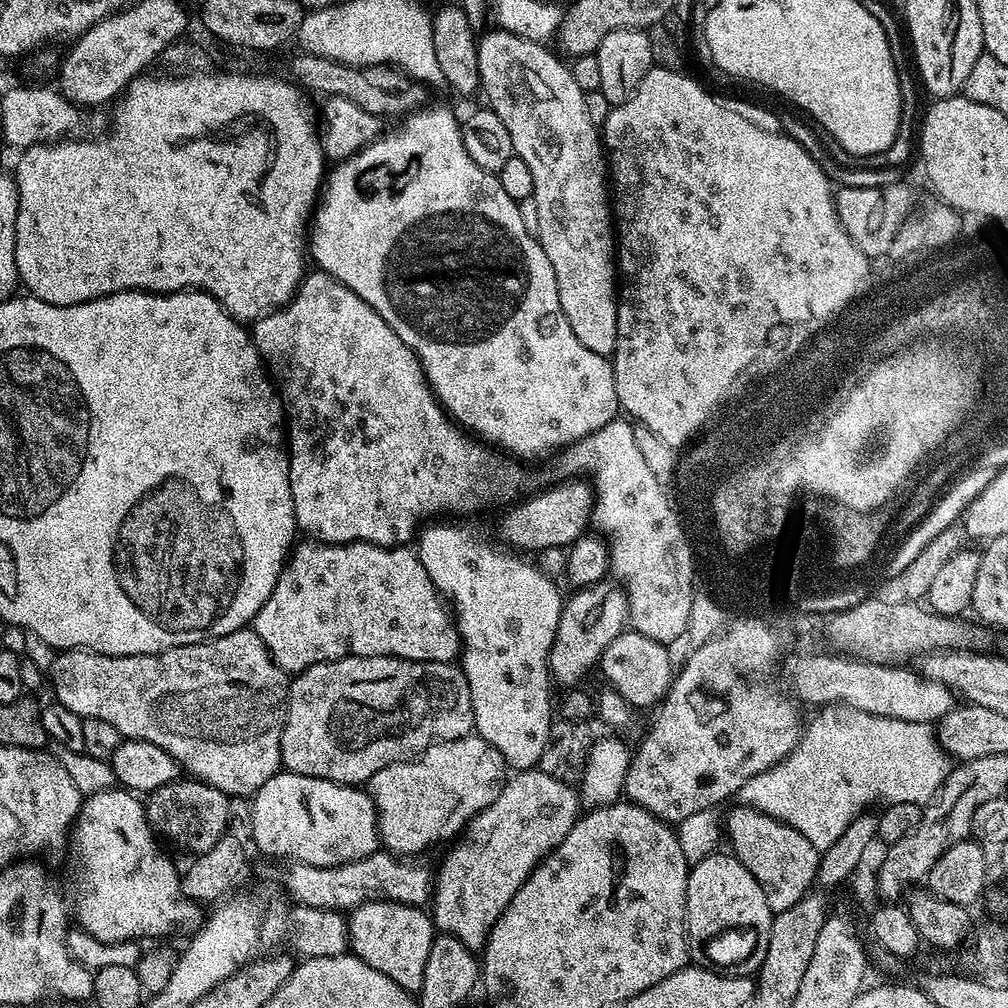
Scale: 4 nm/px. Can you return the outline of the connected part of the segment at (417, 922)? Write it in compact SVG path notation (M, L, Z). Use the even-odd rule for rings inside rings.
M368 900L351 909L347 922L351 955L374 966L374 970L386 974L386 978L394 978L402 990L413 994L422 990L426 958L430 955L434 935L434 921L423 907L395 904L389 900Z

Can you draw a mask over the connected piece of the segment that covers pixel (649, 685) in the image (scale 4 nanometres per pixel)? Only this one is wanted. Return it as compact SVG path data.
M633 630L622 631L600 655L598 672L608 679L607 687L617 692L633 709L651 709L659 705L668 693L668 685L674 675L674 664L672 668L672 660L663 647L667 648L661 641L654 641L646 634L638 634Z

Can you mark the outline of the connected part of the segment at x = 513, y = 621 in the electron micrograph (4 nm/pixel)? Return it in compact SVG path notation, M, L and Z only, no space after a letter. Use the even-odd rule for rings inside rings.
M432 522L429 528L419 529L418 555L422 566L426 566L426 574L430 574L430 582L434 582L436 591L444 597L454 613L454 623L463 644L458 664L470 686L475 735L494 746L509 769L535 768L548 746L554 721L554 684L548 671L548 655L558 630L562 607L562 595L556 589L557 581L544 576L535 563L527 564L523 555L499 543L491 544L468 524L440 523L444 522Z

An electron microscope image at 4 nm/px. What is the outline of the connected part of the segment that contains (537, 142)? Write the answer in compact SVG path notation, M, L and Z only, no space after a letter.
M491 31L485 36L483 33L476 41L482 96L488 99L485 100L487 107L498 114L506 130L510 130L514 155L530 166L534 178L531 203L538 210L538 239L542 250L546 250L546 258L550 258L550 266L554 266L562 314L566 314L566 322L570 322L575 337L586 350L611 357L618 338L618 264L614 213L610 207L610 177L601 133L597 125L586 118L585 92L578 90L571 67L555 51L552 53L541 41L527 40L513 32Z

